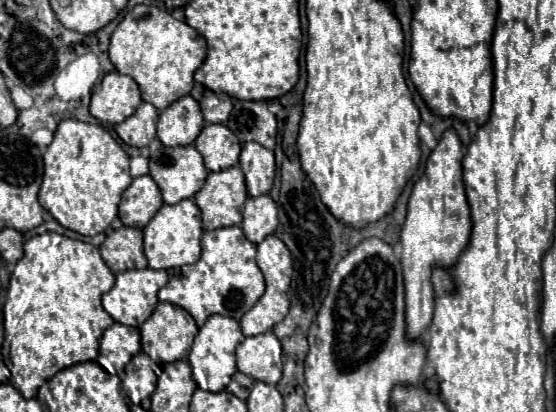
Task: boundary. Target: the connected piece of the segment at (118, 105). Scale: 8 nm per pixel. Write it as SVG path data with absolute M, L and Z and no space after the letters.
M110 72L102 78L100 88L94 90L90 114L108 124L124 122L142 104L138 84L120 72Z

